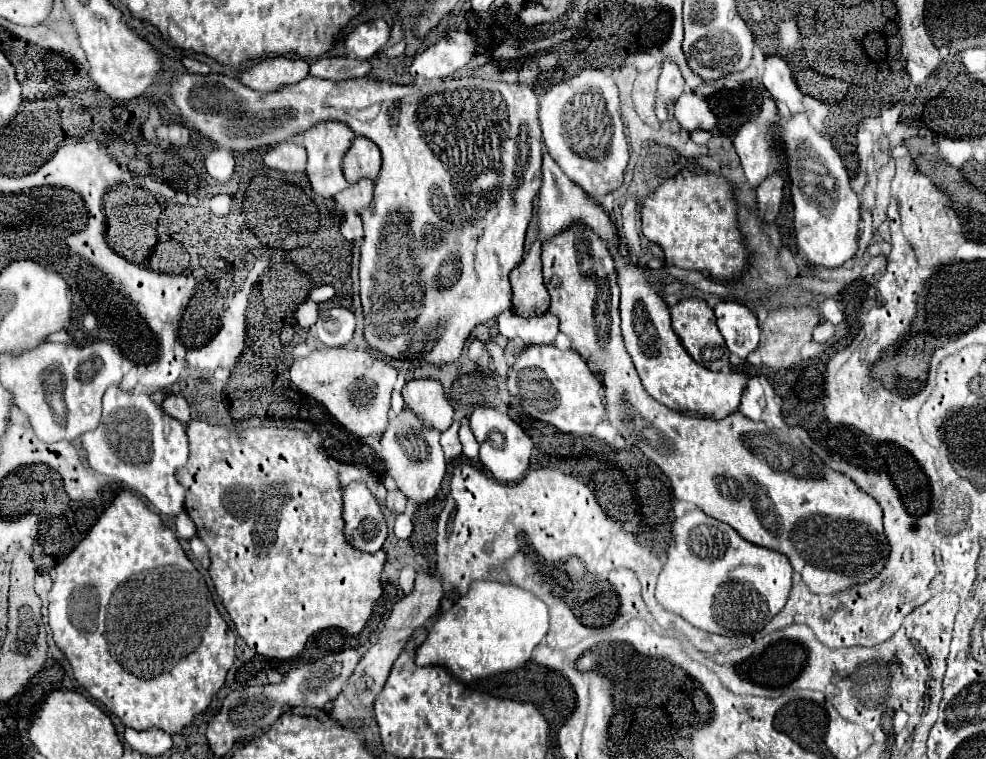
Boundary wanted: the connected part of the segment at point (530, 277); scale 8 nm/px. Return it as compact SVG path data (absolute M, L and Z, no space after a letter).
M536 241L524 255L522 263L510 273L512 283L512 305L520 317L542 315L548 311L548 291L542 283L542 263L540 263L540 243Z

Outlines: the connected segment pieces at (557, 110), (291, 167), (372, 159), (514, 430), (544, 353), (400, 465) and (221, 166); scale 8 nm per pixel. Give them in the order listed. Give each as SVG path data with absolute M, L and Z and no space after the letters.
M584 69L576 77L550 83L538 97L538 117L544 145L560 169L586 193L606 195L622 185L628 165L628 143L622 131L618 87L602 69Z
M280 143L264 155L264 165L284 173L306 169L306 149L296 143Z
M356 137L342 161L344 175L350 183L358 183L360 179L376 181L380 167L382 167L382 155L378 147L366 137Z
M492 407L474 409L470 415L470 427L476 441L480 443L480 461L492 471L492 475L504 483L518 481L530 465L532 453L532 439L522 431L522 427Z
M554 345L524 347L508 371L506 385L510 395L520 401L520 407L528 415L554 425L562 433L590 435L596 423L604 419L602 383L590 373L586 361L574 351L560 351Z
M404 409L390 421L386 433L382 435L380 457L386 463L388 475L396 481L396 487L408 497L410 503L428 503L440 489L446 473L446 459L440 449L440 433L426 429L410 409Z
M217 148L206 157L204 167L212 179L226 183L234 173L236 161L234 161L234 155L231 151L225 148Z

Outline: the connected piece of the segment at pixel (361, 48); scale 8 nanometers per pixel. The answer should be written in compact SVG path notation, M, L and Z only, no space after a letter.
M384 19L368 21L358 25L354 31L346 35L344 47L346 47L346 53L352 53L358 59L366 61L386 45L388 37L390 37L390 27Z

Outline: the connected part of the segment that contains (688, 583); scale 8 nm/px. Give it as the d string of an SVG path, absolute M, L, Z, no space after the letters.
M700 509L688 511L682 519L676 519L672 533L674 545L668 549L668 561L656 585L656 601L666 611L680 615L706 633L744 637L760 631L786 605L792 587L792 565L786 555L748 543L730 525L704 515Z

